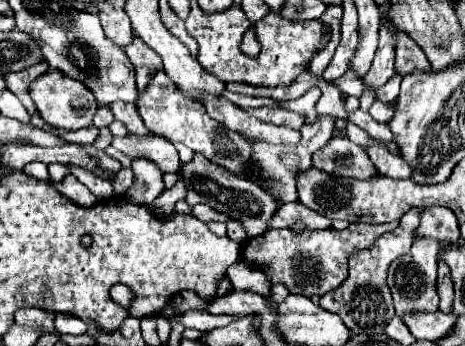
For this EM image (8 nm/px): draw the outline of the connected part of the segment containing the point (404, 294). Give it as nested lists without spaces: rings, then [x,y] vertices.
[[[417,236],[411,252],[407,252],[405,256],[399,256],[391,266],[389,266],[389,290],[393,294],[395,300],[395,310],[397,314],[405,314],[405,312],[413,312],[413,310],[423,310],[423,312],[431,312],[437,310],[437,292],[435,292],[435,280],[437,280],[437,254],[439,254],[439,242],[437,240],[429,240],[425,236]]]

